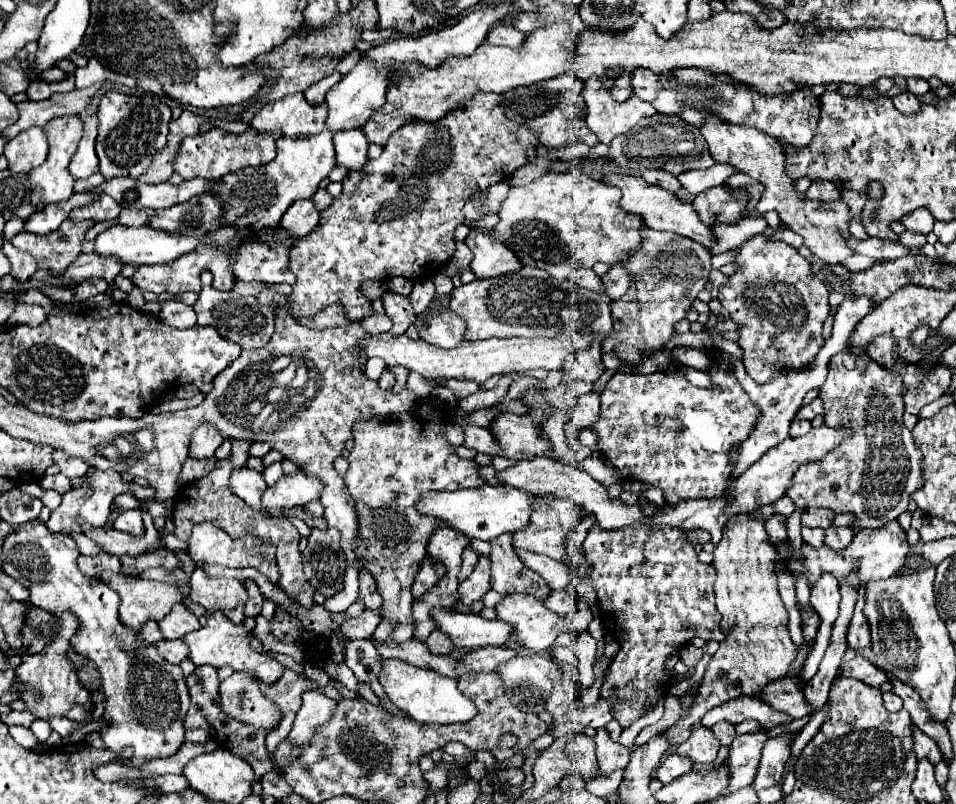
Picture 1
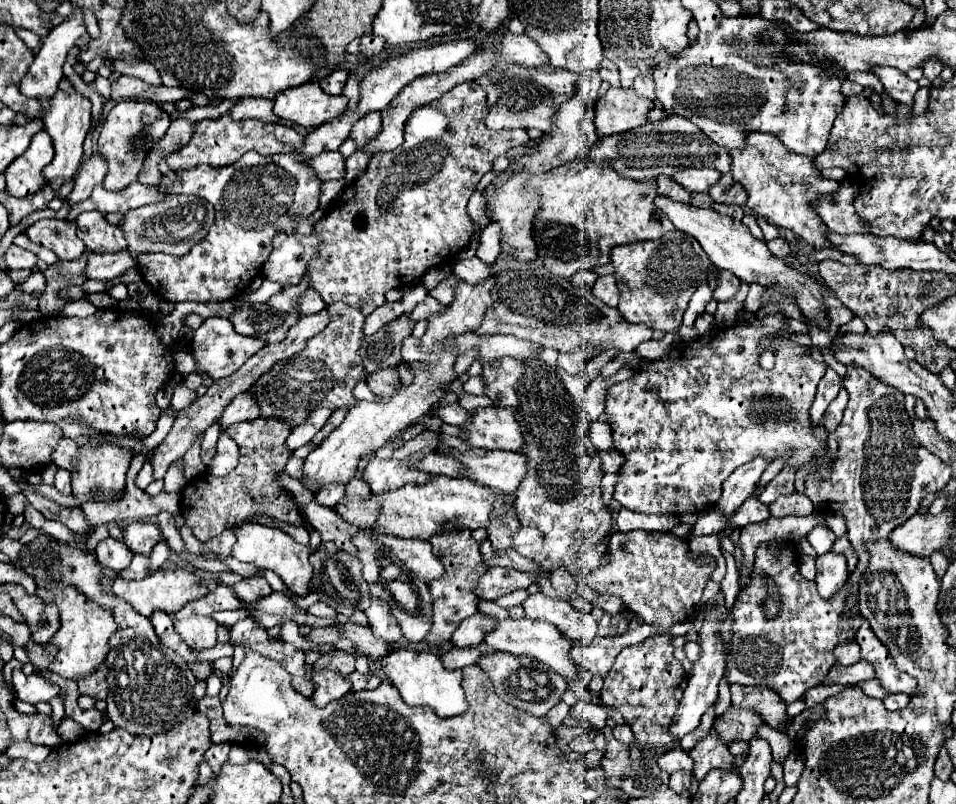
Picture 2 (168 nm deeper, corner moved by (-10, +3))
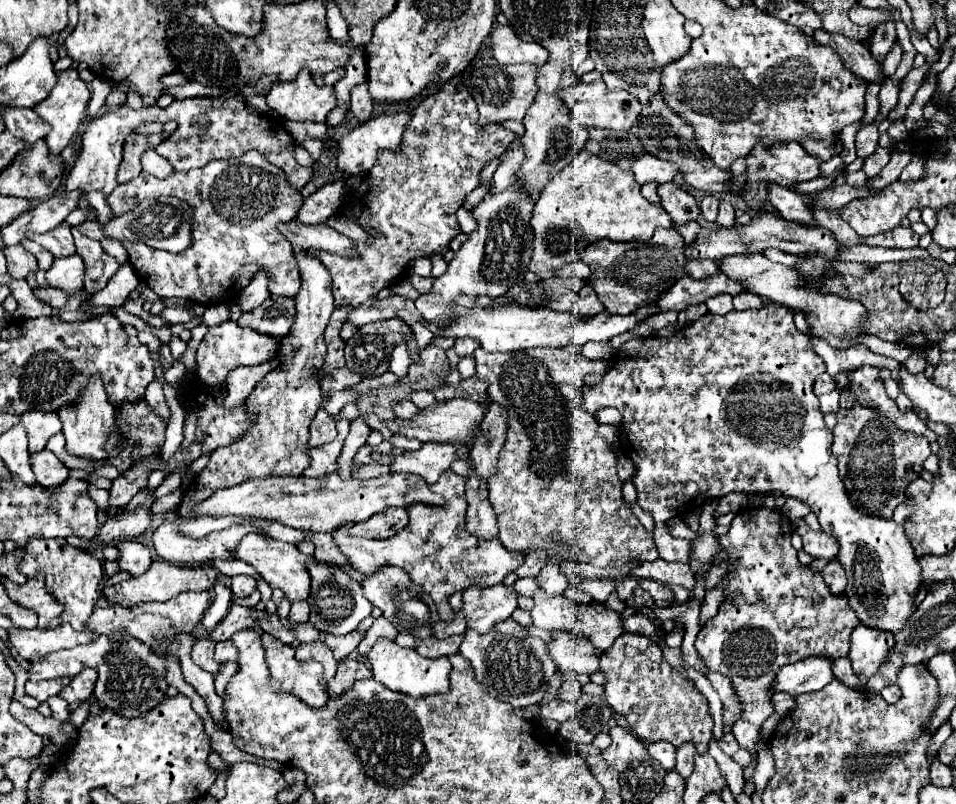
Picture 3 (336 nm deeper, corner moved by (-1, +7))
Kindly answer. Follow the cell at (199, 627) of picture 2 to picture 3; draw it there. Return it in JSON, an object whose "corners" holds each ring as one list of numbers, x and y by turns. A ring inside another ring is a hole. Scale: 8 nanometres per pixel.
{"corners":[[199,632,193,644,193,654,191,654,193,662,215,676,219,672,219,662,213,660,213,650,215,650,215,642,207,634]]}

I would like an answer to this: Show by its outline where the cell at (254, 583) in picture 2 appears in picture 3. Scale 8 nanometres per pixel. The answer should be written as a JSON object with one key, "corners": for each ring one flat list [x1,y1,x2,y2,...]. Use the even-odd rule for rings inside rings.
{"corners":[[233,576,231,592,237,598,245,598,245,596,251,596,255,592,255,586,257,586,257,582,251,576]]}

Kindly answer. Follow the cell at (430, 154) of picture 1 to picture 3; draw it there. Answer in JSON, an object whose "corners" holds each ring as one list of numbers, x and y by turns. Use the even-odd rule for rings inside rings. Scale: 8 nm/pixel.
{"corners":[[455,76,455,80,445,82,435,94,425,96,411,112,411,118,403,132,401,148,395,152,381,150,373,168,361,178,361,184,347,196,347,208,343,216,369,234,367,242,355,242,357,256,345,258,315,248,305,250,309,256,319,258,323,266,331,272,335,304,357,308,363,302,373,300,381,288,401,278,409,270,411,260,447,252,449,242,461,232,455,212,461,208,467,194,471,194,477,188,483,166,493,156,501,156,515,142,515,138,517,134,503,128,501,124,489,124,489,126,477,124,475,100,467,92,459,76]]}

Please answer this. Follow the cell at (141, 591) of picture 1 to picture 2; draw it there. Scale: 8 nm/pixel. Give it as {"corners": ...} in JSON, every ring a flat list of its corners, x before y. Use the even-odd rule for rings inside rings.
{"corners":[[160,570,144,580,124,580,124,578,116,578,112,584,112,592,120,598,124,598,138,614,142,616,150,616,154,610,164,610,168,614,178,612,184,604,202,598,204,594,208,594,206,584,202,584,202,578,196,576,190,570],[168,604,168,606,166,606]]}

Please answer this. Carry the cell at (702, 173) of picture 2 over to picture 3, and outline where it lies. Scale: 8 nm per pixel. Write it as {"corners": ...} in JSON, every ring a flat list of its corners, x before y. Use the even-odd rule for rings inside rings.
{"corners":[[645,154,641,158,637,158,633,162,633,174,639,180,639,184,647,184,647,182,657,182,657,184,665,184,665,182,673,182,675,178,681,176,681,170,667,160,659,160,653,154]]}

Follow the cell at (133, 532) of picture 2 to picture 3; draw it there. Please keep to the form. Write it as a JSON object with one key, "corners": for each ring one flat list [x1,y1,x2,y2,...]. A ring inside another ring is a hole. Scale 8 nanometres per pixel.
{"corners":[[121,540,115,544,119,550,119,566,125,572,131,572,133,576,141,576,149,564,153,562,151,550,139,542,139,540]]}

